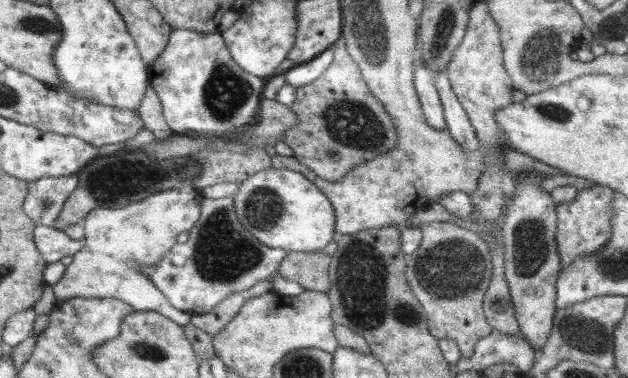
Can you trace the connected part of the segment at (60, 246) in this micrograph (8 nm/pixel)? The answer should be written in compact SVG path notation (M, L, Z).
M35 225L33 236L36 249L47 264L59 262L67 256L72 257L84 248L83 240L72 240L56 225Z

